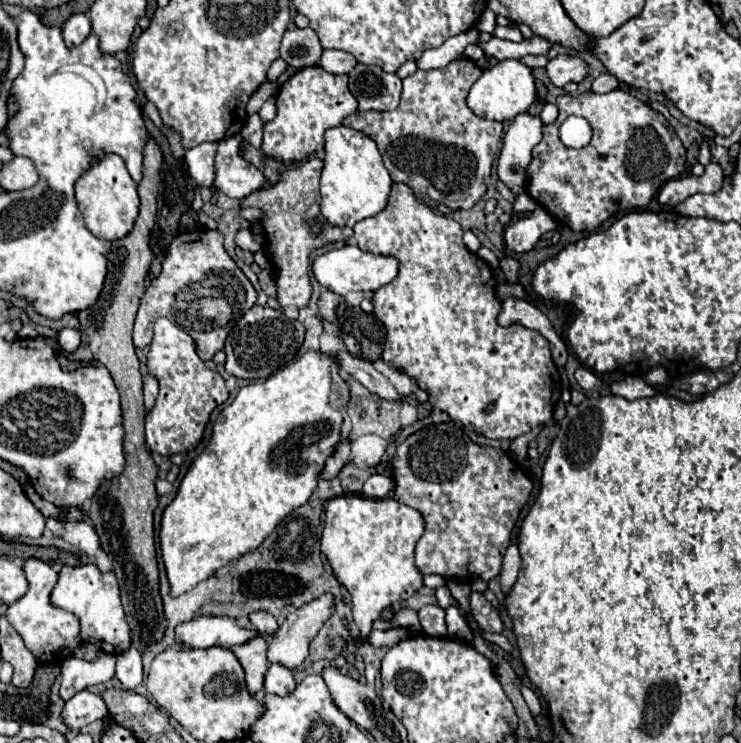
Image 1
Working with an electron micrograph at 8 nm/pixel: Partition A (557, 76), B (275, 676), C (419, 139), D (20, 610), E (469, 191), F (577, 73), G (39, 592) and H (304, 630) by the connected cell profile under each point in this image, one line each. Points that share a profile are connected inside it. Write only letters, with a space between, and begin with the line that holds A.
A F
B
C E
D G
H

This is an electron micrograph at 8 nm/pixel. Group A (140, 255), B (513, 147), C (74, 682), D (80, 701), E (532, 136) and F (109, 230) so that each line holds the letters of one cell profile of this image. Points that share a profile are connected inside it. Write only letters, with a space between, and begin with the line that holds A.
A
B E
C
D
F

